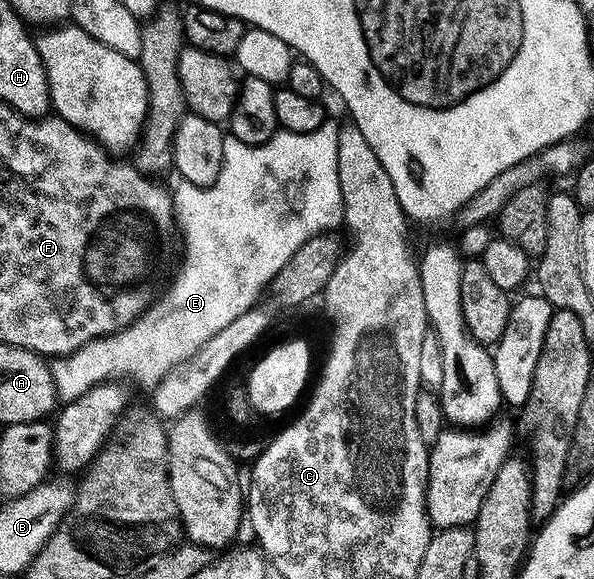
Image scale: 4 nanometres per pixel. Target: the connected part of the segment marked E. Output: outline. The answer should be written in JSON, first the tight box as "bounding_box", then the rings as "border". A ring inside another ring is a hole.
{"bounding_box":[50,119,342,402],"border":[[[328,119],[320,127],[316,127],[316,131],[311,133],[287,133],[279,131],[274,136],[268,138],[263,145],[249,145],[248,143],[240,143],[240,139],[224,136],[222,151],[222,170],[218,173],[218,178],[209,185],[207,189],[196,187],[192,183],[179,180],[178,186],[173,186],[172,196],[174,198],[174,215],[176,218],[176,229],[180,234],[180,241],[186,244],[186,254],[182,257],[182,270],[179,271],[178,277],[171,285],[168,293],[161,297],[142,314],[141,317],[135,318],[131,324],[125,328],[119,329],[115,333],[109,333],[103,337],[95,337],[80,348],[74,349],[73,352],[57,356],[50,365],[50,373],[53,375],[55,396],[61,402],[75,401],[80,395],[86,394],[93,385],[99,385],[103,381],[126,379],[128,377],[136,381],[139,387],[146,392],[146,395],[153,393],[163,377],[174,367],[174,365],[185,361],[192,354],[196,353],[205,341],[216,335],[222,328],[227,327],[237,316],[251,308],[255,304],[254,301],[258,297],[258,292],[265,290],[270,284],[270,280],[277,275],[280,267],[284,267],[284,263],[288,263],[288,259],[292,259],[292,255],[296,255],[296,251],[300,247],[304,247],[304,243],[308,243],[308,239],[325,234],[334,224],[339,224],[342,216],[342,196],[340,195],[340,179],[338,178],[338,168],[336,167],[336,147],[338,146],[338,125],[333,120]]]}

